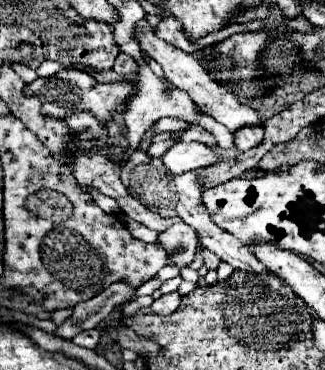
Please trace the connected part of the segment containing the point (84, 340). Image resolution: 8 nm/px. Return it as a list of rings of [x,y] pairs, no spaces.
[[[97,328],[83,331],[76,335],[72,341],[81,347],[95,349],[100,341],[100,331]]]

